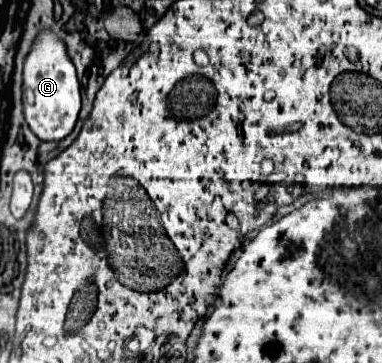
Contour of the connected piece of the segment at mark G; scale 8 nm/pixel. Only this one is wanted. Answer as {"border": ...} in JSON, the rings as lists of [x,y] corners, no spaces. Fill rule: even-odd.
{"border":[[[43,31],[31,47],[31,53],[25,59],[23,71],[23,109],[25,121],[29,123],[31,131],[41,141],[61,141],[65,139],[75,123],[81,109],[81,87],[77,81],[75,65],[71,63],[65,43],[55,37],[51,31]]]}

